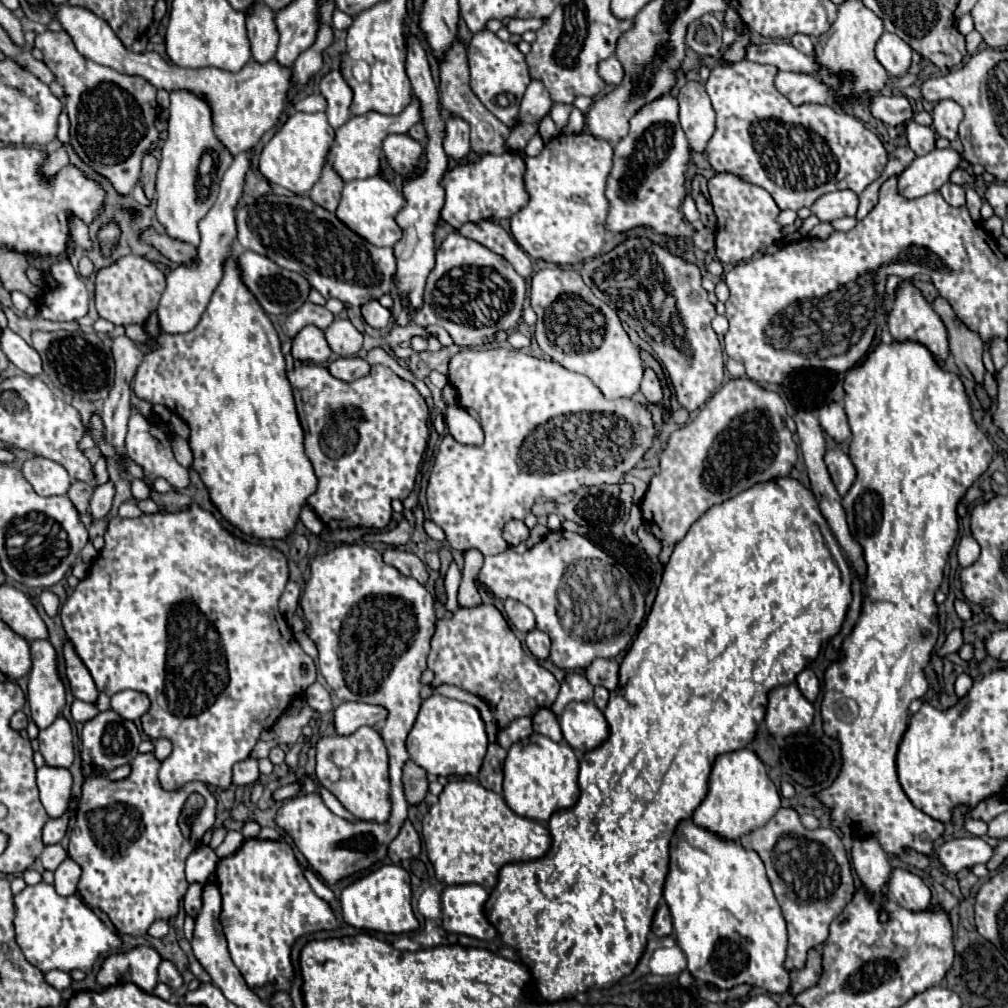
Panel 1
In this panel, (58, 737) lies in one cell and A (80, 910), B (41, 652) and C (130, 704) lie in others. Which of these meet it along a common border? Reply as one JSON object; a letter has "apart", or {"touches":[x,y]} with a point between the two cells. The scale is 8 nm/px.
{"A":"apart","B":{"touches":[50,723]},"C":"apart"}

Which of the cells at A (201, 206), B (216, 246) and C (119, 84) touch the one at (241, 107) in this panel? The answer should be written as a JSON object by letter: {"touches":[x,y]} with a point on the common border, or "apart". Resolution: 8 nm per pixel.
{"A":{"touches":[210,116]},"B":{"touches":[242,151]},"C":{"touches":[107,65]}}

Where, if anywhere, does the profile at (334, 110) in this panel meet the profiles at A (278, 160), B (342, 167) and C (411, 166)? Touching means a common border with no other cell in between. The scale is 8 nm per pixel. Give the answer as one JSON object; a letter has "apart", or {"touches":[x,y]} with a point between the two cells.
{"A":{"touches":[328,121]},"B":{"touches":[344,123]},"C":"apart"}

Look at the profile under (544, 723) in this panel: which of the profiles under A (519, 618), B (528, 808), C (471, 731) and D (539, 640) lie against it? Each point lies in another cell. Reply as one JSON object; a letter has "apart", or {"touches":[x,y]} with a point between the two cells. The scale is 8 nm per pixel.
{"A":"apart","B":{"touches":[547,737]},"C":"apart","D":"apart"}

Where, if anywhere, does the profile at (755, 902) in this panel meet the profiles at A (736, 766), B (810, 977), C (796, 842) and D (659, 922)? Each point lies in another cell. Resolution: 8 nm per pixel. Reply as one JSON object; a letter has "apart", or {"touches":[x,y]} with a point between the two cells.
{"A":{"touches":[713,831]},"B":{"touches":[789,981]},"C":{"touches":[775,899]},"D":{"touches":[670,914]}}

